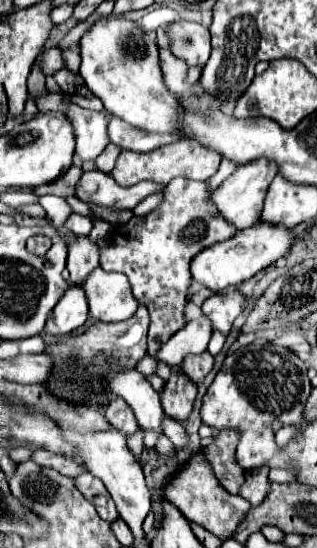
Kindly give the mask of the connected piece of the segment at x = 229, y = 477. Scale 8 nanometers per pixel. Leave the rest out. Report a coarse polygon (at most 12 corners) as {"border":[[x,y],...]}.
{"border":[[220,431],[206,459],[220,485],[233,495],[245,481],[234,461],[238,433]]}

